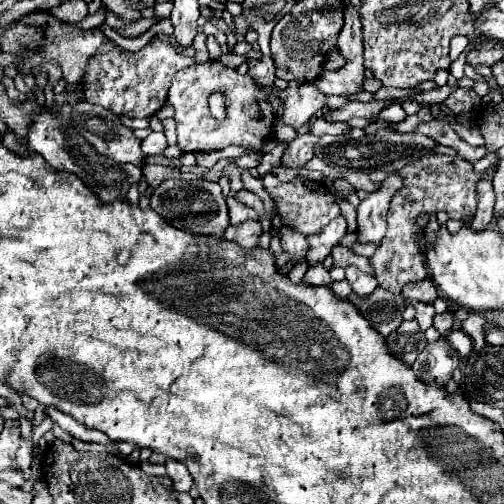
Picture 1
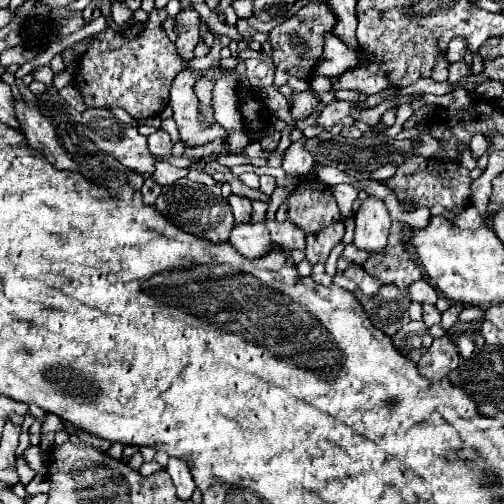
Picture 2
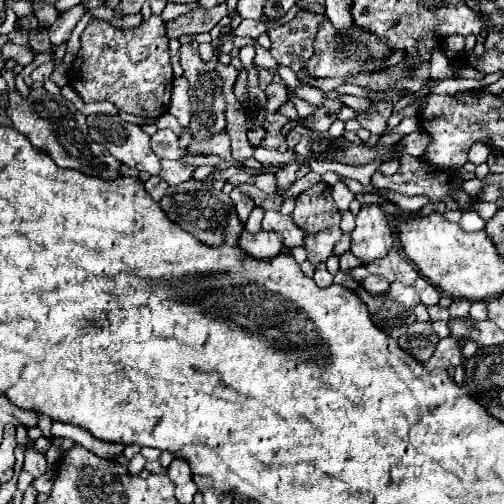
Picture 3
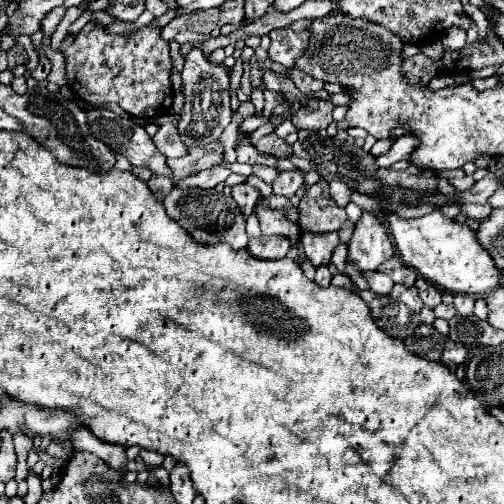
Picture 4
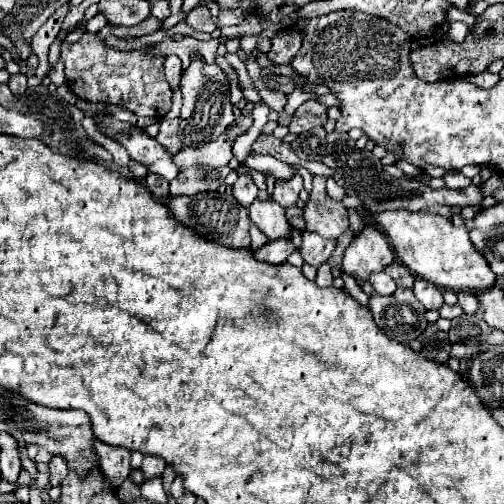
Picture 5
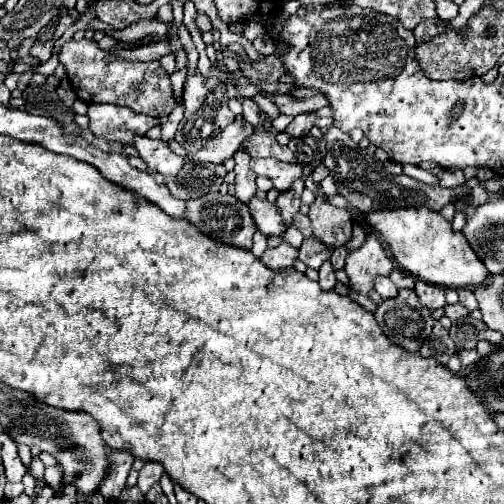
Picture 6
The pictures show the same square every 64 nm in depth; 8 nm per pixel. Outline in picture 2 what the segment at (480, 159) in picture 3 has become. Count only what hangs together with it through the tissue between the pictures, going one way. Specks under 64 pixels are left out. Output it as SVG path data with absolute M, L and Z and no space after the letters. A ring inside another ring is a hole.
M476 134L476 136L472 138L472 142L470 142L470 148L472 148L474 158L478 160L480 156L486 154L486 150L488 150L488 142L486 142L486 138L484 138L482 134Z

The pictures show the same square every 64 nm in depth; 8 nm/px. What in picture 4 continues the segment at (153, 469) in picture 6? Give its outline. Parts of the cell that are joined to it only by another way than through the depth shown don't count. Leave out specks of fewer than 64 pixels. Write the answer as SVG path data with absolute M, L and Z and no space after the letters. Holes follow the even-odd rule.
M140 450L140 458L144 460L144 464L146 464L148 470L158 468L158 466L162 466L162 462L164 462L164 456L162 456L162 454L150 452L150 450Z

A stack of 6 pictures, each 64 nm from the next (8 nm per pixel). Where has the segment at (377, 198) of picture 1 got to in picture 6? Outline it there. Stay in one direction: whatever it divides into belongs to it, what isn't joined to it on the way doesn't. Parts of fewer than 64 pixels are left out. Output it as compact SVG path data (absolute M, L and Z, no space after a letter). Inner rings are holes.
M370 232L364 244L350 252L346 258L346 274L350 276L352 290L360 294L370 294L374 290L376 276L390 276L394 264L392 258L382 248L382 242L374 232Z

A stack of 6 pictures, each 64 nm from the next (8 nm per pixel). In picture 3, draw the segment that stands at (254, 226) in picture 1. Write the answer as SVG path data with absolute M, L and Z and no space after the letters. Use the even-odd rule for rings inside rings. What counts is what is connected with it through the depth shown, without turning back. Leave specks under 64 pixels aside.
M244 232L244 236L240 238L240 248L244 248L244 252L252 254L254 258L272 258L278 256L284 248L282 236L276 232L258 232L258 234L250 234Z

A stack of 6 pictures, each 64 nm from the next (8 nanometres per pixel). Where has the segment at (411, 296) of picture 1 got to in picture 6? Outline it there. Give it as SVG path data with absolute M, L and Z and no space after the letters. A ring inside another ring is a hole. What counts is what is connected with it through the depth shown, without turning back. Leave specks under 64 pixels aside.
M416 280L416 294L420 296L420 302L422 302L426 308L430 308L430 310L436 310L436 308L446 306L444 288L440 288L440 286L426 284L426 282L422 282L422 280Z

